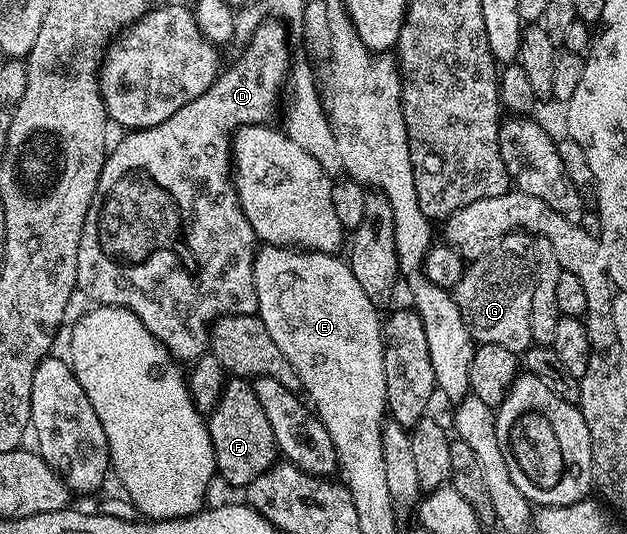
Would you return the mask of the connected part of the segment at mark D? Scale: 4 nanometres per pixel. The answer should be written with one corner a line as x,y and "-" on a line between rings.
268,18
269,20
265,20
261,25
258,26
248,35
249,45
246,46
245,49
241,52
241,57
238,58
237,61
234,62
233,68
226,67
224,71
218,75
217,81
213,83
212,86
209,87
207,91
203,94
199,94
199,98
195,98
191,102
187,102
187,106
183,106
179,110
175,110
175,114
171,114
171,118
167,118
167,122
163,122
159,126
155,126
154,128
139,128
136,130
129,130
124,133
125,137
122,138
121,141
118,142
117,145
112,145
111,151
106,155
105,165
103,166
103,170
101,171
101,177
99,178
99,182
97,183
97,189
95,190
95,194
93,195
93,201
91,202
91,206
87,210
87,214
85,215
85,225
83,226
83,234
79,238
79,266
77,267
77,287
83,293
86,292
87,295
93,299
92,303
97,306
108,306
110,308
126,308
129,312
134,312
137,317
143,322
143,326
147,326
147,330
151,330
151,334
164,346
165,349
169,351
169,355
176,358
181,362
192,362
198,360
200,356
206,355
210,351
210,327
216,323
221,316
229,316
229,315
254,315
257,310
257,291
255,290
255,274
253,273
253,263
255,262
255,258
257,257
257,249
259,247
259,241
257,239
257,235
255,234
255,230
251,230
251,222
247,222
247,218
243,214
243,210
241,209
241,203
239,202
239,198
237,197
237,189
235,187
235,176
233,171
233,161
231,159
231,145
233,142
233,134
237,131
238,128
245,128
249,124
264,124
268,125
270,123
269,120
273,115
278,115
279,112
279,104
277,108
277,99
282,99
283,93
287,88
287,81
291,76
291,59
289,60
289,40
285,37
285,28
286,25
282,23
280,19
277,18

